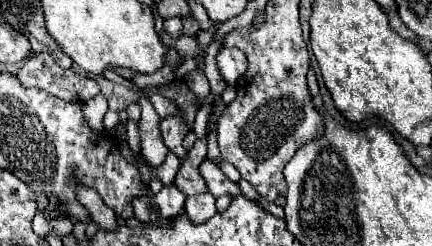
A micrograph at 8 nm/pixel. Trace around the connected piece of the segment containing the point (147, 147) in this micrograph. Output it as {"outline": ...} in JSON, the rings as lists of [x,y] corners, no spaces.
{"outline":[[[141,98],[139,101],[141,107],[141,119],[139,121],[139,139],[141,139],[141,155],[151,163],[153,167],[161,165],[165,161],[165,155],[169,149],[165,147],[159,131],[159,121],[161,117],[149,103],[149,99]]]}

